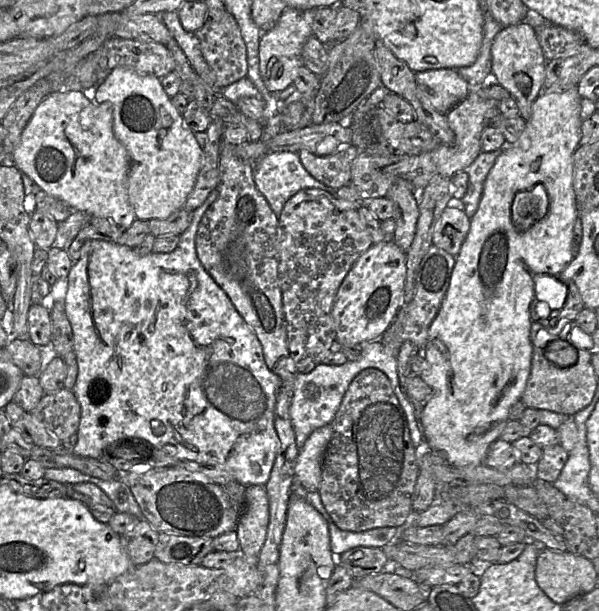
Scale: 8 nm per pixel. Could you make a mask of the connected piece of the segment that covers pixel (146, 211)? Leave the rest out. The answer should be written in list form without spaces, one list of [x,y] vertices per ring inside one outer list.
[[[117,67],[111,71],[103,83],[101,83],[99,86],[96,86],[95,100],[99,104],[110,102],[113,106],[114,134],[116,138],[125,146],[130,156],[131,166],[128,175],[128,196],[134,209],[136,219],[143,221],[150,221],[152,219],[166,219],[176,211],[182,209],[186,203],[187,198],[193,191],[198,175],[203,166],[204,149],[201,148],[198,144],[195,133],[185,124],[183,115],[181,115],[172,104],[171,98],[167,95],[162,86],[161,79],[151,75],[139,74],[129,68]]]

